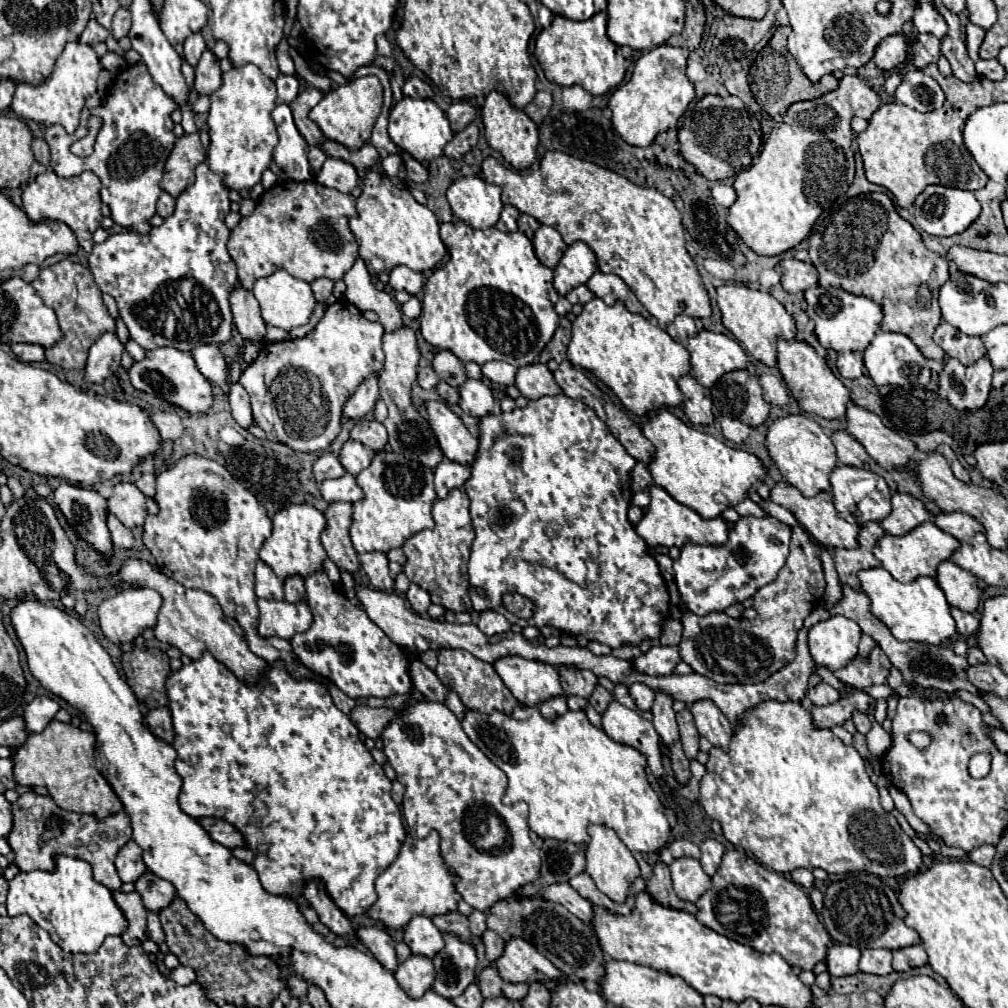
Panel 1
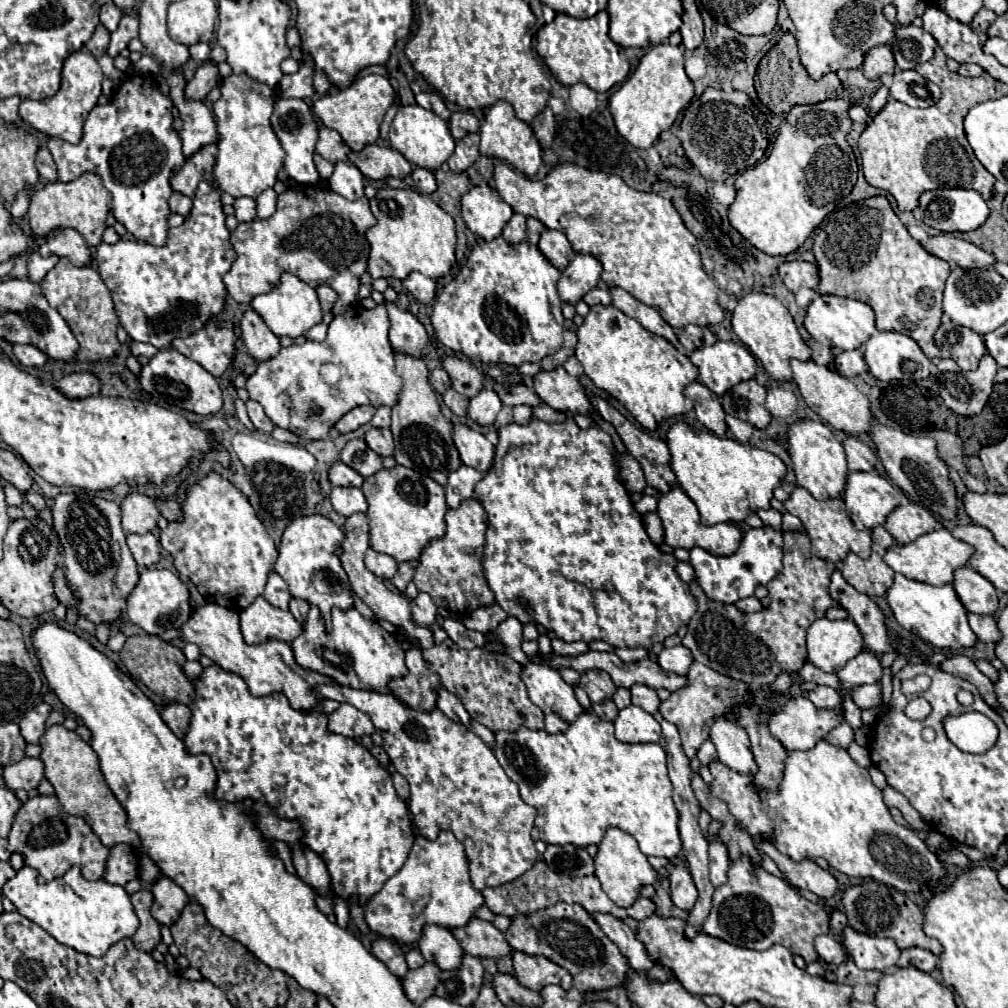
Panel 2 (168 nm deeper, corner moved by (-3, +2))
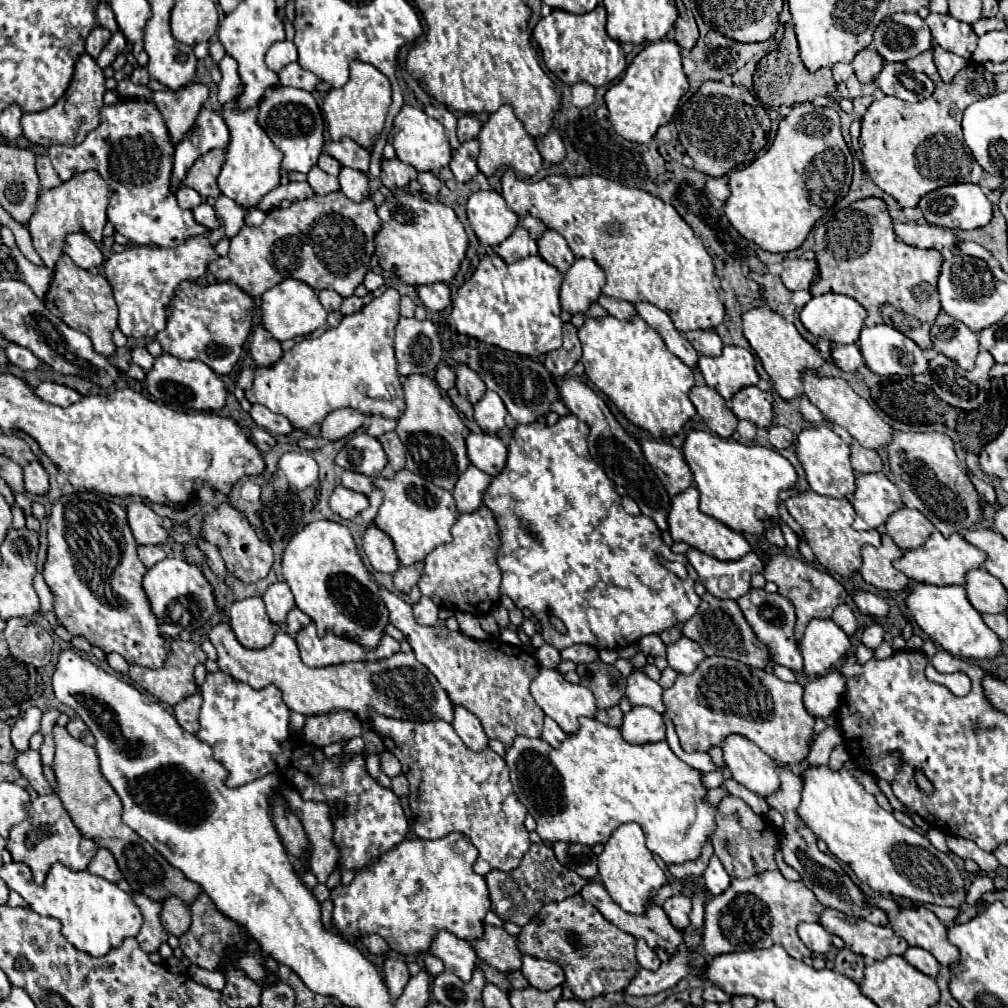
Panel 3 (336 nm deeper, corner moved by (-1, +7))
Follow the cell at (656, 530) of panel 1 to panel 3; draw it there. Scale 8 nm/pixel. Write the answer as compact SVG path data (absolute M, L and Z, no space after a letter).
M690 487L672 499L668 525L670 525L670 535L674 541L684 541L690 547L694 547L694 549L698 549L710 557L716 557L720 561L736 561L736 559L740 559L752 551L750 543L744 539L742 533L732 531L730 527L722 525L718 519L704 515L698 509L698 489L696 487Z

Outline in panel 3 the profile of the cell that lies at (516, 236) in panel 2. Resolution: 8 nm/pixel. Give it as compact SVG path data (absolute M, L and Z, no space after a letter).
M518 227L504 243L498 245L496 253L506 259L506 263L514 263L518 259L524 259L524 257L530 257L530 255L536 255L536 251L530 249L530 235L526 233L524 227Z

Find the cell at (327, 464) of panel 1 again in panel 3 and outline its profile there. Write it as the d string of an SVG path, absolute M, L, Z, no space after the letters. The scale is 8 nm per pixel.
M344 471L342 473L342 485L352 489L352 491L358 491L358 493L364 493L366 497L370 495L370 491L374 489L372 487L372 479L366 477L366 475L360 475L360 473L352 473L352 471Z

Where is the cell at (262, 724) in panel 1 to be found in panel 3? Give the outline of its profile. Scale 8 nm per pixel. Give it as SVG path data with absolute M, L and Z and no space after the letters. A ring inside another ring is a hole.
M218 671L208 673L200 693L204 703L200 711L200 731L196 737L208 743L214 751L214 759L230 771L226 785L238 787L260 779L266 773L278 771L296 785L302 799L328 803L332 807L332 821L336 827L334 841L342 851L340 869L360 869L406 839L408 823L400 807L400 799L390 789L380 787L366 773L364 759L360 755L340 763L342 755L326 757L322 749L308 745L302 737L290 737L290 709L282 701L280 689L274 685L252 689L250 685L238 683L230 675ZM338 799L344 799L348 805L344 819L336 817L334 807Z

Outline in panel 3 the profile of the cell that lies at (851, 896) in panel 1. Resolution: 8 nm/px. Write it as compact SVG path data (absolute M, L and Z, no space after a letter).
M902 909L890 921L896 935L904 937L912 947L930 951L940 965L952 967L960 961L960 951L946 939L948 927L928 909Z

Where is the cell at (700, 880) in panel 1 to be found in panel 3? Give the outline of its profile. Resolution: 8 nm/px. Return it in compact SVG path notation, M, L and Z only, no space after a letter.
M676 895L672 899L666 899L666 903L662 905L668 919L678 931L686 931L686 927L690 927L690 907L692 901L686 895Z

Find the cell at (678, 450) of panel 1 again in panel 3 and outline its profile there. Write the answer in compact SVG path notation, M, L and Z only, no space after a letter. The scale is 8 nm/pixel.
M690 431L684 447L684 459L694 473L700 491L700 511L718 519L738 533L764 535L766 529L780 527L778 513L780 491L796 485L796 471L792 463L778 451L758 445L742 445L734 439L718 437L716 433Z

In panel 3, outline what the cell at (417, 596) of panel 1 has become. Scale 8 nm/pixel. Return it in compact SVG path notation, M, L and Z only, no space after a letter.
M422 597L414 605L414 617L420 625L436 625L438 623L438 605L434 605L428 597Z

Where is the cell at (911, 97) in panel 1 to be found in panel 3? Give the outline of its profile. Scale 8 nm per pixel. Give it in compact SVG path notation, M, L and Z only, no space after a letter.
M884 63L876 77L884 95L892 95L904 101L922 101L932 95L934 83L924 73L910 71L904 63Z

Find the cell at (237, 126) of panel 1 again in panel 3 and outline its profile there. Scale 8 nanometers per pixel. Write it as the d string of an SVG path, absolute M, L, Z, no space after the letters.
M234 103L222 105L222 117L230 129L230 143L226 149L226 161L222 165L222 171L218 175L218 187L222 195L230 197L244 209L256 207L266 193L276 189L280 185L280 163L282 163L282 151L274 147L270 137L258 127L256 123L258 109L240 111Z

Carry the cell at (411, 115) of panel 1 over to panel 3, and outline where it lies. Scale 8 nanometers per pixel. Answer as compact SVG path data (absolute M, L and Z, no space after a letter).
M404 105L400 109L400 113L394 119L392 125L392 137L394 137L394 151L396 157L402 163L412 165L416 171L430 171L430 173L438 173L442 167L446 167L452 159L452 149L448 145L448 137L444 135L444 127L442 123L438 123L436 119L428 117L422 109L418 107L410 107Z

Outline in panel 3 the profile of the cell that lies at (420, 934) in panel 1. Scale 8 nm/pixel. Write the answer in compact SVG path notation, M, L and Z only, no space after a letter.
M440 931L430 947L430 953L444 961L444 967L458 975L464 983L470 981L472 971L478 965L478 955L472 945L448 931Z

